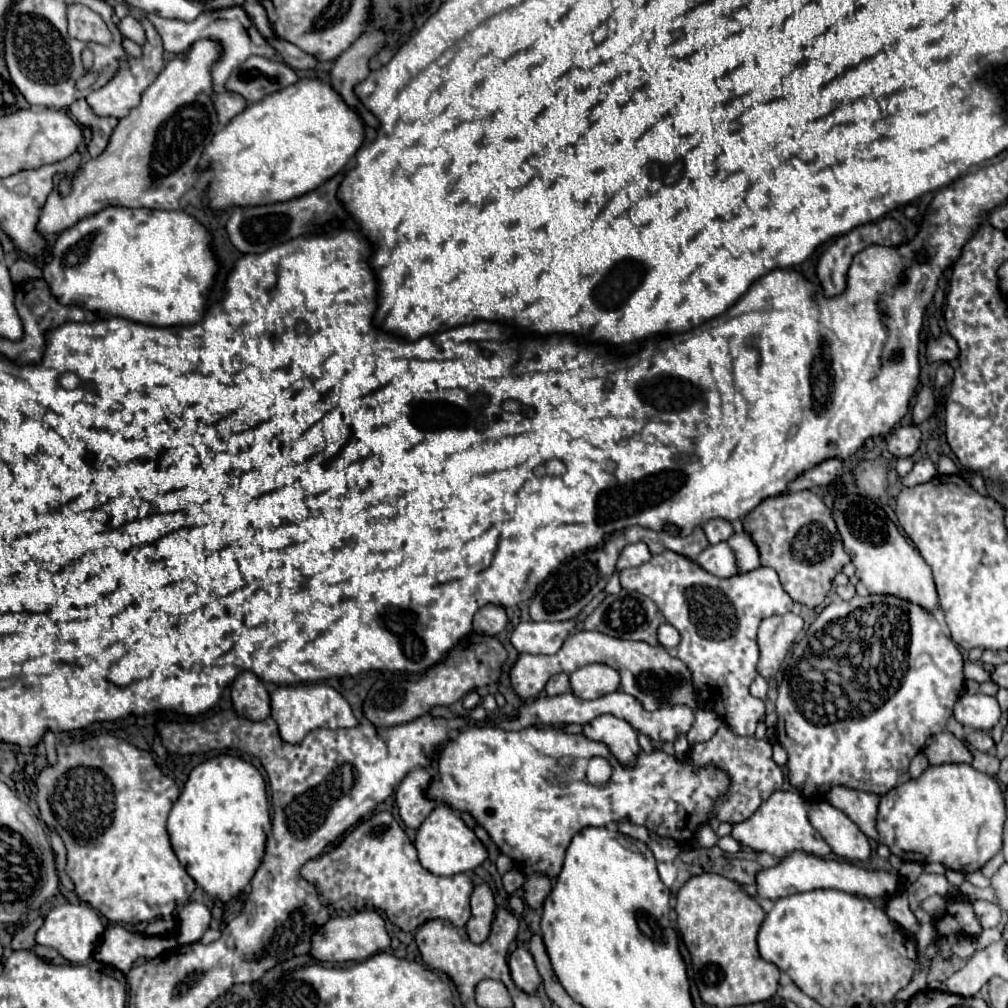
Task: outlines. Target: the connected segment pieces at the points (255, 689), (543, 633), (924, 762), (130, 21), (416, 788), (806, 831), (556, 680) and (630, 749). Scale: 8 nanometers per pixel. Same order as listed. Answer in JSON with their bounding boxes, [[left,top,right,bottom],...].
[[231,672,271,722],[511,620,575,654],[909,752,929,778],[117,16,145,44],[395,768,435,828],[731,790,831,858],[545,674,571,696],[585,714,641,766]]

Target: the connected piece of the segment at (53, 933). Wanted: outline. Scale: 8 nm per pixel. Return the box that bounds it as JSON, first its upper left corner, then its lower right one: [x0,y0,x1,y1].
[37,904,105,964]

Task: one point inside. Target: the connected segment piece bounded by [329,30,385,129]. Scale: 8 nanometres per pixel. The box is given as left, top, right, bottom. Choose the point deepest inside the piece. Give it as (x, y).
(350, 67)

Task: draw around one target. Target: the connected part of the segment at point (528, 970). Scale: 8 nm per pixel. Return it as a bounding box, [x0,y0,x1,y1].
[509,946,541,994]

